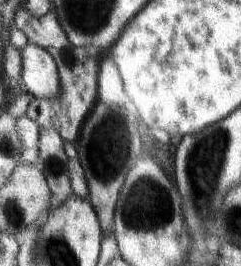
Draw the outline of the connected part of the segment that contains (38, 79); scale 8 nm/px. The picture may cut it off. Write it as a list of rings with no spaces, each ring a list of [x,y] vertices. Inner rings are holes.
[[[29,41],[19,53],[22,61],[20,88],[37,99],[56,98],[60,94],[61,83],[52,55],[44,47]]]

